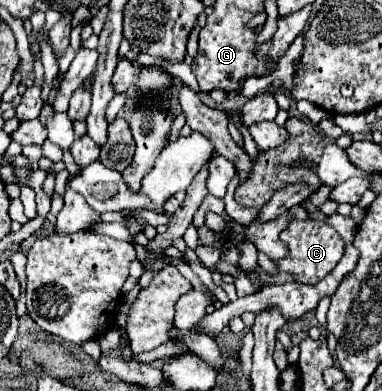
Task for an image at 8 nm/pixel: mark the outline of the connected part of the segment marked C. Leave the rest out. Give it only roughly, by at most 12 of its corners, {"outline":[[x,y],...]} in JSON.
{"outline":[[293,220],[281,240],[289,256],[279,270],[317,284],[345,248],[319,220]]}

